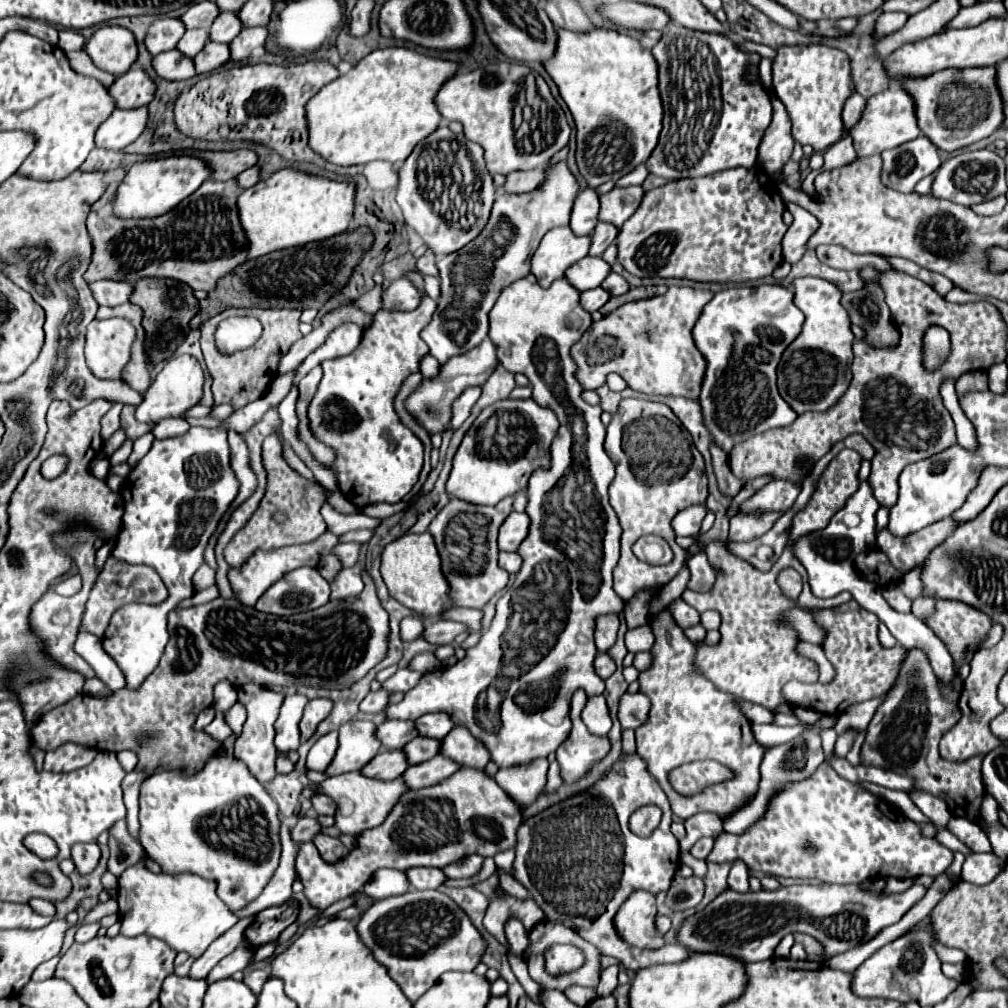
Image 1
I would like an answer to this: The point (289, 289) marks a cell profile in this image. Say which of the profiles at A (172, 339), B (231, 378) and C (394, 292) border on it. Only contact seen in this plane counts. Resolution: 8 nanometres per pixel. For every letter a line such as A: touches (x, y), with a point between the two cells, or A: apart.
A: touches (193, 316)
B: touches (250, 307)
C: apart

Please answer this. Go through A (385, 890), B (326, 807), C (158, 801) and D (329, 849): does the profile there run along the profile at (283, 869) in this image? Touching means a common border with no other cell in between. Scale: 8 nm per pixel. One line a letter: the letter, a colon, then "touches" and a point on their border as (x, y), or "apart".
A: apart
B: apart
C: touches (273, 873)
D: apart

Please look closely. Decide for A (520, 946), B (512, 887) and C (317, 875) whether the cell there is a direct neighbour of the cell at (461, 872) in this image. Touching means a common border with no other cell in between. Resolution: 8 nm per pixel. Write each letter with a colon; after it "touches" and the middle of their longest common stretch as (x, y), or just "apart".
A: apart
B: apart
C: touches (464, 858)

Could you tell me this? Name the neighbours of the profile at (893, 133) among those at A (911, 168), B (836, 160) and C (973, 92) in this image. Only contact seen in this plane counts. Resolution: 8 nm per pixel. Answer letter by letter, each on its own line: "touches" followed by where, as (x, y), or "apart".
A: touches (900, 144)
B: touches (853, 145)
C: touches (916, 105)

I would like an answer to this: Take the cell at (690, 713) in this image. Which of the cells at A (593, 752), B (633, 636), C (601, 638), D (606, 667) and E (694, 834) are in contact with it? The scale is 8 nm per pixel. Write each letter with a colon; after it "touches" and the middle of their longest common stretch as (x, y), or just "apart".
A: apart
B: touches (651, 637)
C: apart
D: apart
E: touches (705, 812)

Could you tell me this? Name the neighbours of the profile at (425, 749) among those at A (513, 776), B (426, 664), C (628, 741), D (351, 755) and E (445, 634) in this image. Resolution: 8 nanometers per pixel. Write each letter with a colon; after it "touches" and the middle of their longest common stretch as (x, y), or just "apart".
A: apart
B: apart
C: apart
D: apart
E: apart

